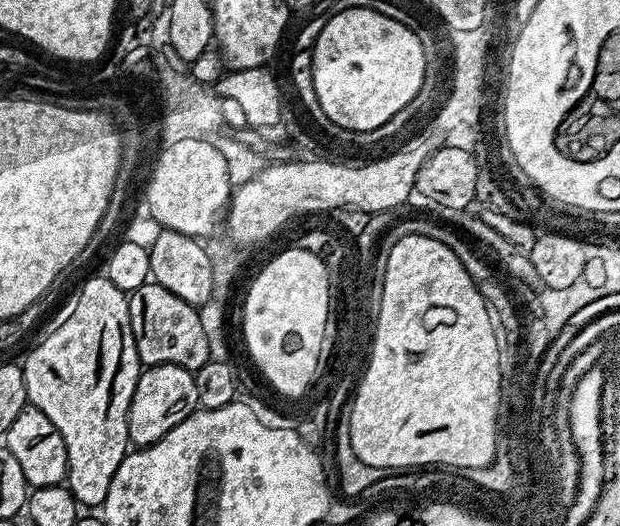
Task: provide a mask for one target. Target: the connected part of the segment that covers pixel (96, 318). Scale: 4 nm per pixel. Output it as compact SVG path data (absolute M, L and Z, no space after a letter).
M105 275L90 277L82 285L74 310L27 355L22 365L29 404L35 405L60 431L66 444L68 488L79 506L105 506L108 487L126 457L130 436L130 405L138 382L140 362L130 322L130 299Z

